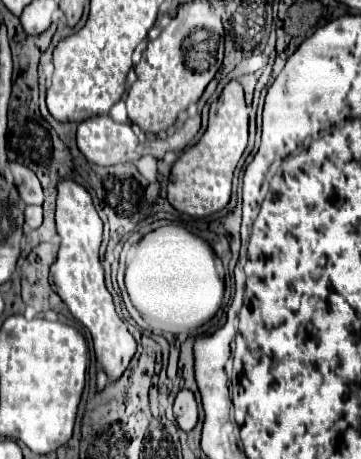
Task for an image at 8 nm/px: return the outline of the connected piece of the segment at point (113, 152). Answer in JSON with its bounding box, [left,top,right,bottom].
[77,114,167,166]

